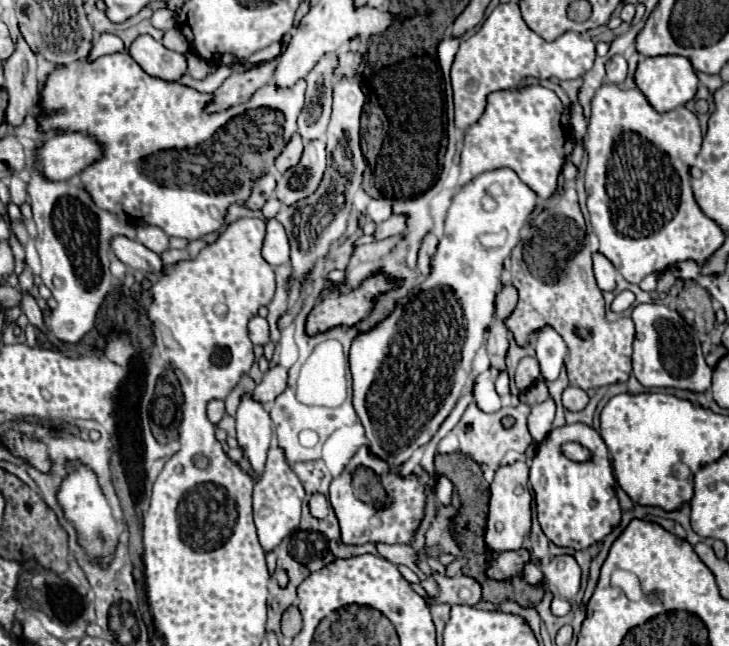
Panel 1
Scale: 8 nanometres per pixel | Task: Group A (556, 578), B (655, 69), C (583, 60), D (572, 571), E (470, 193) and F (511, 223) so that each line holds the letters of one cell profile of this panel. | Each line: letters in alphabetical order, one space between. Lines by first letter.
A D
B
C
E F

